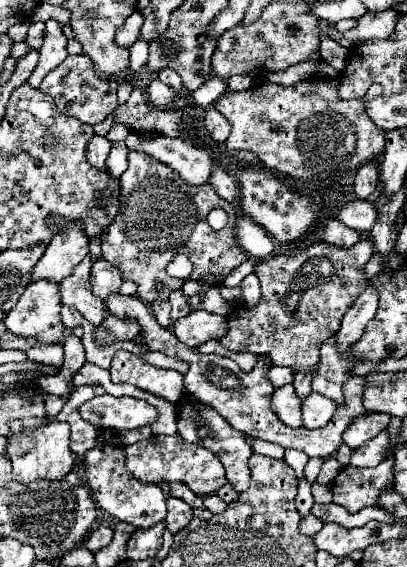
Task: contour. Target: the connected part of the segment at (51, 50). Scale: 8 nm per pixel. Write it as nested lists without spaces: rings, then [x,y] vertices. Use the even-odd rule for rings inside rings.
[[[49,19],[45,23],[45,35],[43,35],[43,45],[39,49],[41,57],[39,57],[39,63],[35,67],[35,71],[31,73],[31,77],[27,79],[27,83],[31,87],[39,87],[39,83],[43,81],[43,77],[53,71],[65,57],[67,57],[67,37],[63,35],[61,31],[61,25],[53,19]]]

